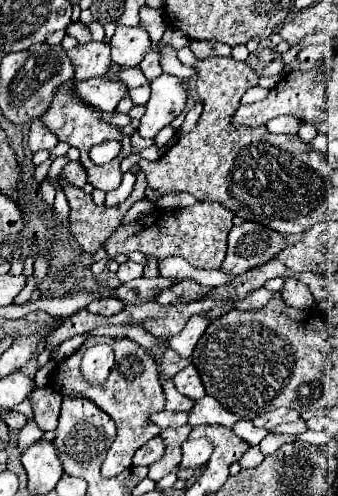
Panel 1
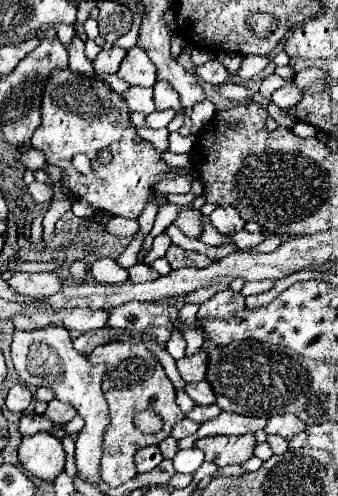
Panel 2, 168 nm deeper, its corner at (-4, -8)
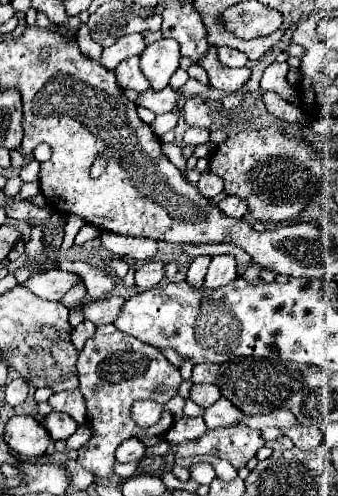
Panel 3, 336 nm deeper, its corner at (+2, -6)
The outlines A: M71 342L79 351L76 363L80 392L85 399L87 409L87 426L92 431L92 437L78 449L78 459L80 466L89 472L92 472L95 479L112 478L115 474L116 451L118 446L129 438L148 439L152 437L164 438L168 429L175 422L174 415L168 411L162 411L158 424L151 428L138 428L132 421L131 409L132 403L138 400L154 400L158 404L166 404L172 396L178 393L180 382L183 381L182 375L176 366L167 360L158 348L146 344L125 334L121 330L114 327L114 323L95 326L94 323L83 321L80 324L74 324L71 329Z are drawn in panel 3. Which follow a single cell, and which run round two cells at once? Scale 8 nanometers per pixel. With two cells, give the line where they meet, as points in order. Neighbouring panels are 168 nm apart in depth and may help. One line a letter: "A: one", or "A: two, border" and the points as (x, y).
A: two, border (97, 327), (87, 340), (79, 351)

